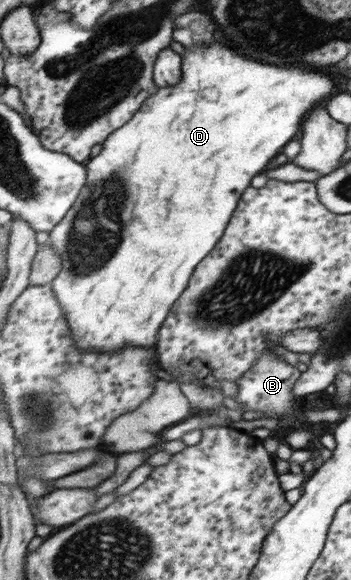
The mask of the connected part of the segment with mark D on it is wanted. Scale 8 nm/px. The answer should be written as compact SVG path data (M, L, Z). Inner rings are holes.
M219 36L208 46L185 47L183 58L183 78L179 84L159 88L151 97L148 97L133 119L121 129L113 132L102 150L97 156L92 157L86 164L89 172L89 183L79 194L74 208L67 213L66 219L57 224L49 233L49 241L53 247L63 254L63 269L54 279L51 286L55 290L63 311L67 314L77 347L83 351L121 352L123 348L135 346L153 348L158 343L158 335L165 323L167 316L173 309L175 301L181 297L190 285L189 279L194 275L193 271L207 256L217 247L219 239L223 237L230 225L230 219L238 209L239 195L243 189L249 188L249 181L253 175L257 175L265 165L267 159L273 159L279 153L279 147L293 139L293 135L299 131L299 123L305 117L305 111L311 111L323 99L333 95L335 81L331 75L323 71L315 71L312 67L277 67L275 65L263 65L252 59L243 57L233 46L225 43Z

